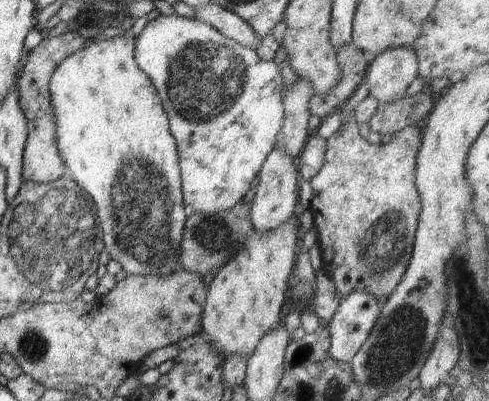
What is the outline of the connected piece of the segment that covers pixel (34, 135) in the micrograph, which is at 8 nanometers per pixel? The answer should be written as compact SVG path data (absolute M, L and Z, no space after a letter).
M70 31L64 35L59 35L53 38L49 38L44 35L39 45L28 52L28 60L24 64L24 67L22 68L16 82L20 94L20 109L25 115L28 126L28 137L22 154L22 175L24 181L31 179L34 183L48 183L65 176L67 173L63 159L59 156L59 149L55 138L56 126L54 121L54 112L52 109L52 97L49 90L49 83L51 82L52 72L55 70L55 67L64 58L67 58L67 55L73 54L75 51L82 49L87 43L90 43L93 40L96 39L81 37L75 31Z

